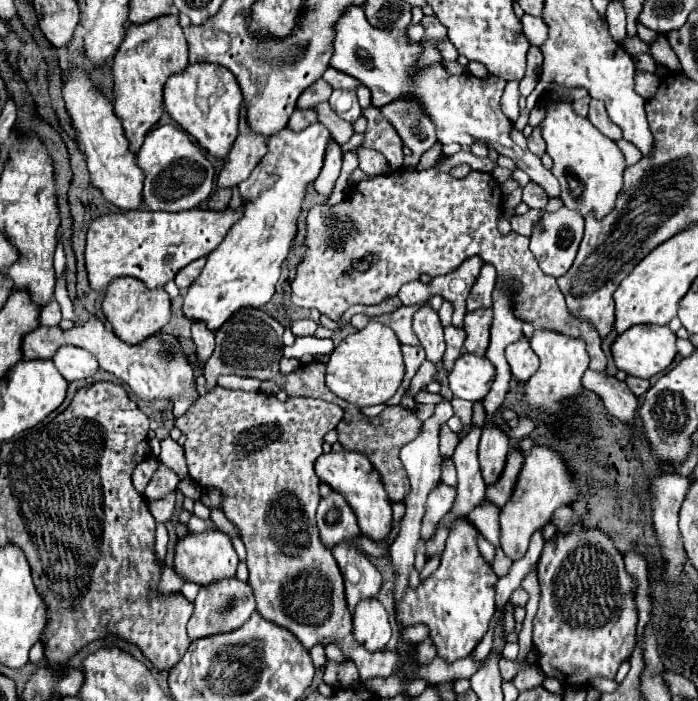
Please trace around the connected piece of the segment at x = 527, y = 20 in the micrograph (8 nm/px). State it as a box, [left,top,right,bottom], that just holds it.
[522,14,548,46]

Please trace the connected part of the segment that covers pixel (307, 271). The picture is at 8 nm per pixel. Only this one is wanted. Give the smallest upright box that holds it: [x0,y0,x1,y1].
[292,168,606,372]

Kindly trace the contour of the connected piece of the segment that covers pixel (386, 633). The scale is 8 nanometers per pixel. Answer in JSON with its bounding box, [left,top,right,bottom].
[352,598,392,652]

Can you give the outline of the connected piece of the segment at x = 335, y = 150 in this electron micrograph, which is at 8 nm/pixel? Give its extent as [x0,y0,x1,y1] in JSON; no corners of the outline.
[314,142,342,196]

